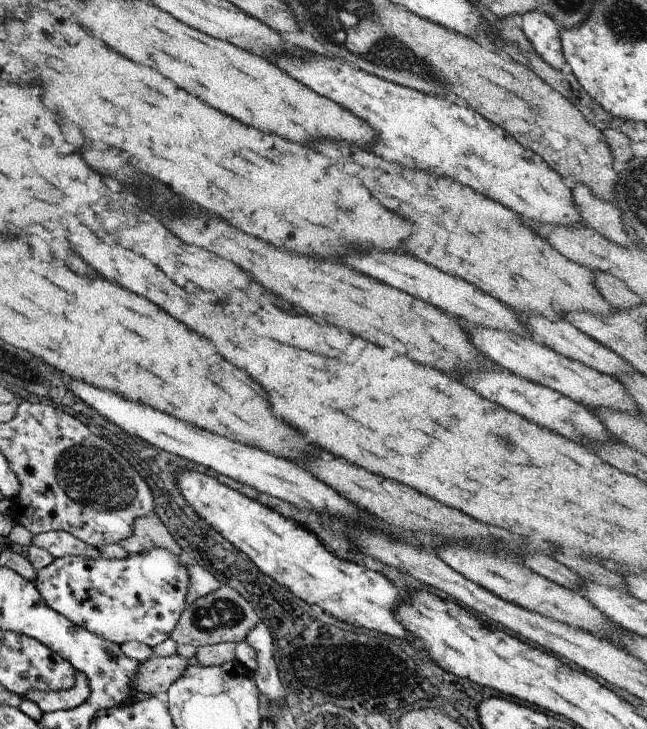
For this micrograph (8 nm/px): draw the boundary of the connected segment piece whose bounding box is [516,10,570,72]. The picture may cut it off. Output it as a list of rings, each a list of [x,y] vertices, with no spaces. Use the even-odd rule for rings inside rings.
[[[539,10],[525,12],[517,17],[519,27],[535,52],[551,66],[561,72],[570,72],[561,52],[559,28],[554,20]]]

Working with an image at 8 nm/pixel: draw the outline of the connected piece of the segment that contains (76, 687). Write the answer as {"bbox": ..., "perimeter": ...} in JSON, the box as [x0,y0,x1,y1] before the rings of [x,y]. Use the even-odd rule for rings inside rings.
{"bbox":[21,672,90,713],"perimeter":[[[75,672],[73,686],[69,686],[69,690],[51,690],[47,692],[29,690],[21,698],[31,700],[33,704],[37,704],[37,708],[42,713],[50,713],[78,707],[86,701],[86,698],[89,698],[89,693],[90,690],[89,686],[87,686],[85,674]]]}

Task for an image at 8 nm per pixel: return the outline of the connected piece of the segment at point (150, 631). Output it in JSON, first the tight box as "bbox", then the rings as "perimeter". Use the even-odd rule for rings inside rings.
{"bbox":[33,548,187,648],"perimeter":[[[151,548],[141,554],[127,555],[123,560],[83,558],[82,556],[61,556],[53,558],[45,568],[35,570],[33,586],[45,604],[68,618],[74,625],[88,630],[113,644],[123,644],[129,640],[143,642],[150,648],[169,638],[185,606],[187,594],[187,572],[177,556],[167,550]]]}

